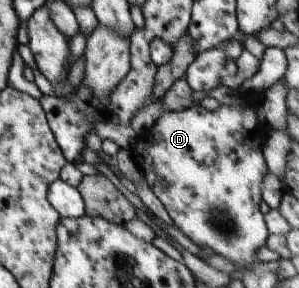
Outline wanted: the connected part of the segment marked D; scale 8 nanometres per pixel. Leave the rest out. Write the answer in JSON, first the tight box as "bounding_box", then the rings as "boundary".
{"bounding_box":[129,100,270,266],"boundary":[[[248,100],[241,109],[221,105],[217,110],[208,111],[201,105],[191,105],[183,110],[164,111],[153,128],[138,135],[129,149],[175,227],[192,242],[209,246],[217,254],[243,266],[258,261],[255,253],[270,235],[264,214],[259,209],[263,179],[268,170],[263,157],[267,131],[265,124],[257,119],[254,103]]]}

